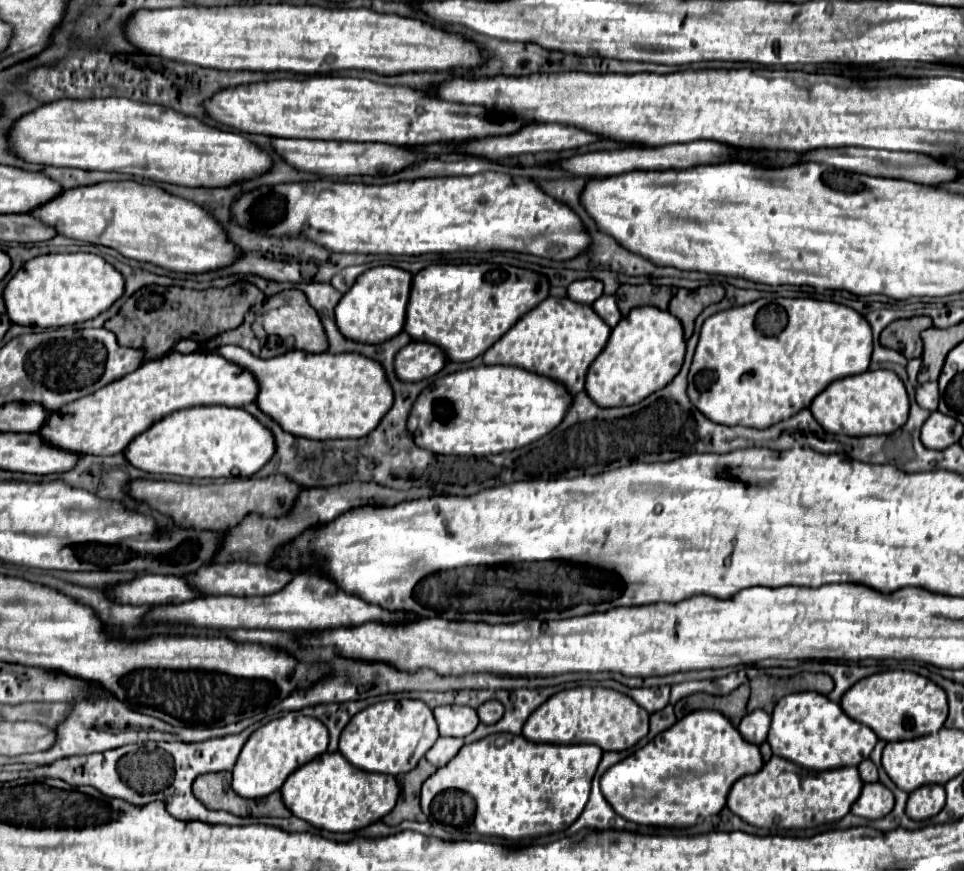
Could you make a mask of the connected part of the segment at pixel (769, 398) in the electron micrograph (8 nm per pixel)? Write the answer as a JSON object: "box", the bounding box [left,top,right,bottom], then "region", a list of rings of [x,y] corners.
{"box":[688,298,872,428],"region":[[[762,298],[722,310],[704,322],[688,374],[688,396],[704,416],[710,416],[718,424],[768,428],[808,408],[830,382],[866,372],[870,356],[872,330],[860,312],[844,304],[814,298]]]}

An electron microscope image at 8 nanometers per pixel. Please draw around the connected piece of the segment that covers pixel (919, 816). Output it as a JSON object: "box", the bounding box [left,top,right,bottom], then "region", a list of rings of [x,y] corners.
{"box":[906,784,944,820],"region":[[[926,784],[914,792],[910,792],[906,814],[912,820],[926,820],[936,816],[944,808],[944,786],[940,784]]]}

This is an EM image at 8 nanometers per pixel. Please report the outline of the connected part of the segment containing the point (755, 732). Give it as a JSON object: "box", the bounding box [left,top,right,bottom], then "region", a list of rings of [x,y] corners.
{"box":[738,710,770,744],"region":[[[754,710],[746,714],[738,726],[742,738],[752,744],[762,744],[766,740],[768,728],[770,728],[770,716],[764,710]]]}

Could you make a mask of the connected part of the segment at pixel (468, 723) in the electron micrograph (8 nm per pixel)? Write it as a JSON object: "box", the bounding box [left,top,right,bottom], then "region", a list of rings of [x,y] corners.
{"box":[434,706,478,736],"region":[[[438,706],[434,716],[440,728],[440,736],[468,736],[478,726],[478,714],[470,706]]]}

